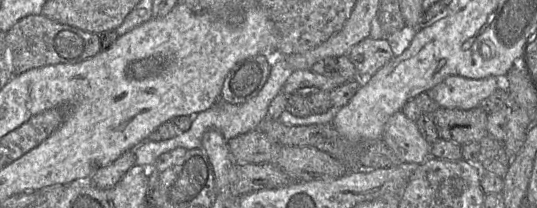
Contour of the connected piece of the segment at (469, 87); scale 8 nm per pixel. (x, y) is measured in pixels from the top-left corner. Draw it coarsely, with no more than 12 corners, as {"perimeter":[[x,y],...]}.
{"perimeter":[[449,76],[426,93],[441,108],[478,108],[496,77]]}

